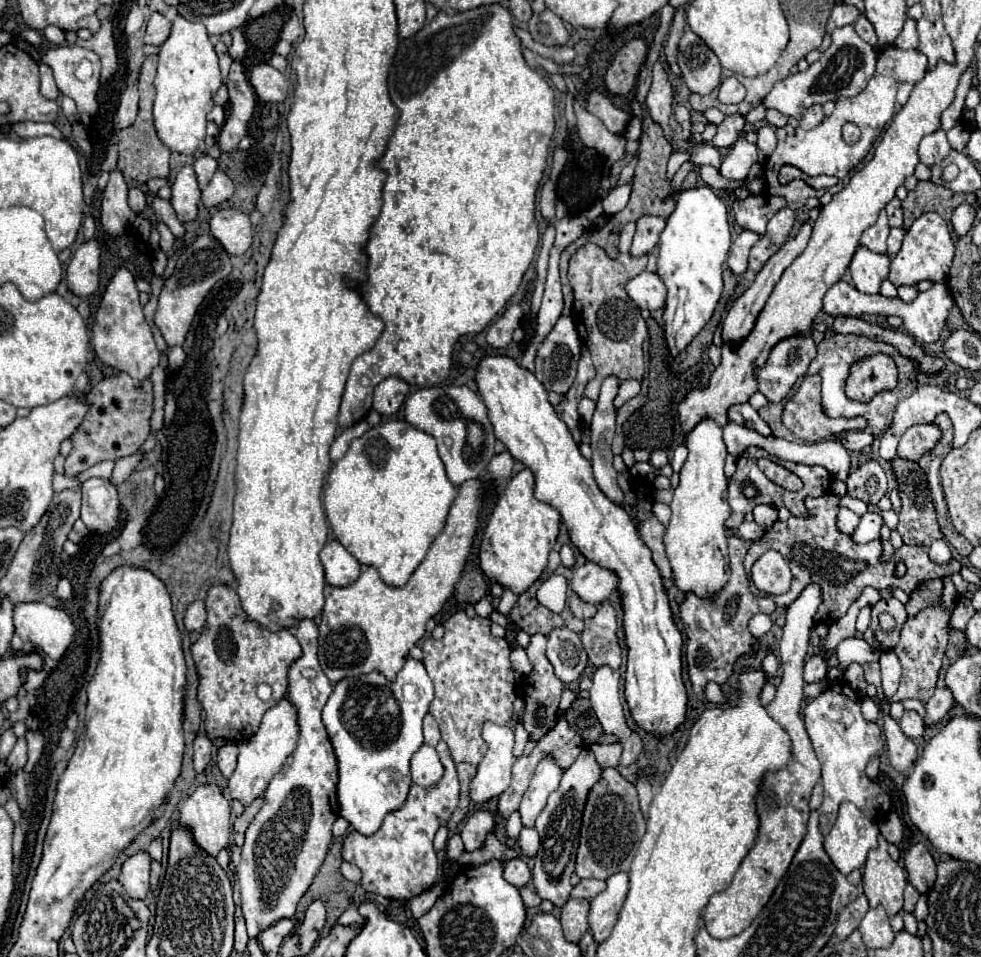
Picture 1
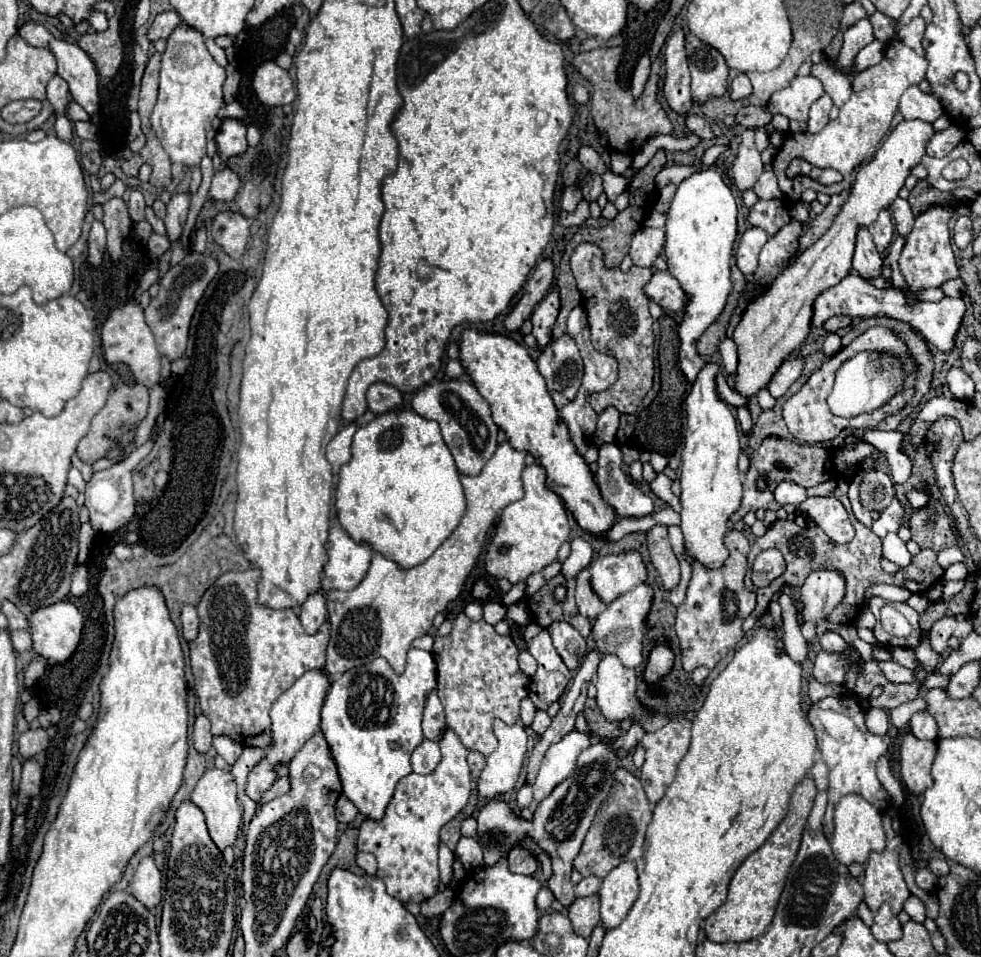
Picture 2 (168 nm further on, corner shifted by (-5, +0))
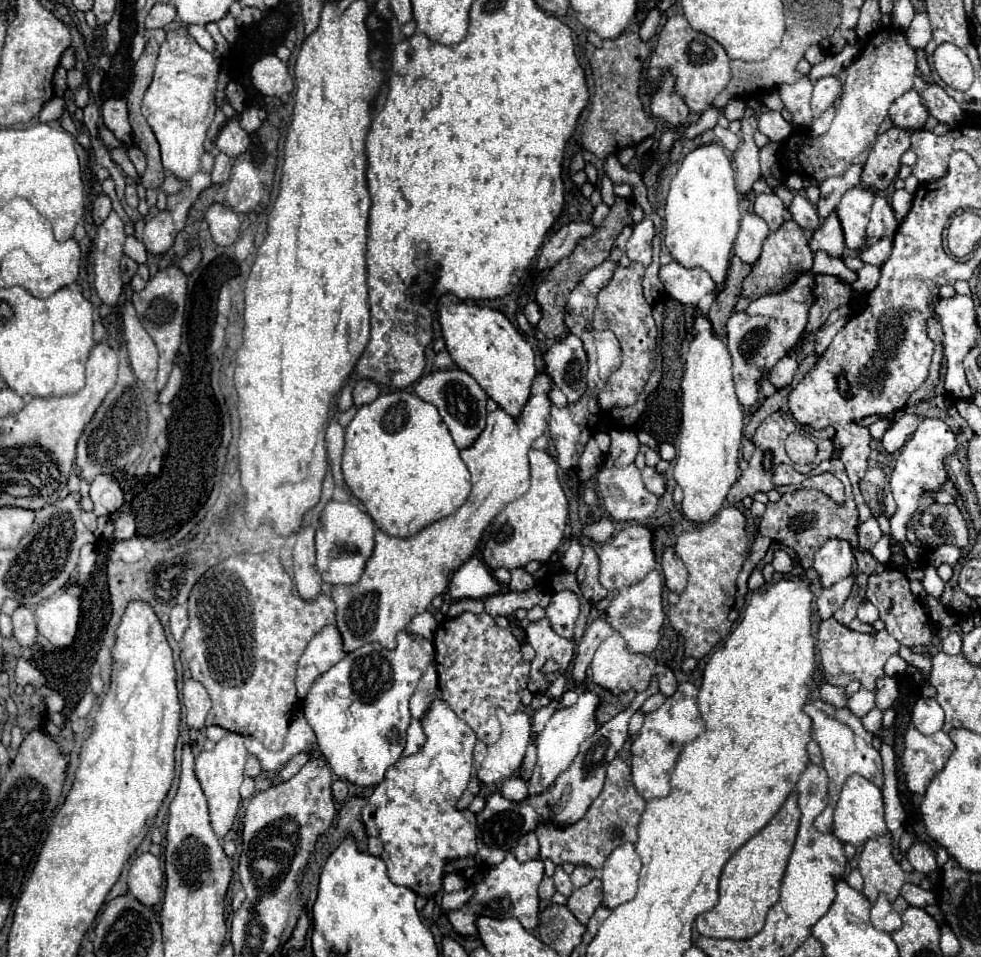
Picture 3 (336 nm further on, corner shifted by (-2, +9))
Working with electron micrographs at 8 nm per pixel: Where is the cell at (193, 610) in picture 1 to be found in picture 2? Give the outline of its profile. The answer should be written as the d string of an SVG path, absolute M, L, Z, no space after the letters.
M192 604L184 606L180 620L182 620L182 634L184 634L184 638L186 638L188 642L194 640L194 638L198 636L198 624L200 624L196 606L192 606Z

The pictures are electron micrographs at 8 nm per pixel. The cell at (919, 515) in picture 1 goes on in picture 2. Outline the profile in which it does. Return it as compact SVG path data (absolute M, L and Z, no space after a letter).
M922 486L922 492L928 494L928 504L920 510L916 510L910 518L910 530L912 540L920 548L930 548L934 552L940 552L944 548L956 546L956 536L950 530L950 520L944 514L944 506L936 496L930 494L928 486Z

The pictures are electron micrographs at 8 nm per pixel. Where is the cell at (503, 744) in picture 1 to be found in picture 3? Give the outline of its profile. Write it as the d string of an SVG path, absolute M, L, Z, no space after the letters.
M497 709L497 715L503 733L497 743L487 745L477 770L477 778L482 783L501 783L509 775L513 777L523 763L531 735L531 717L525 711L509 715L503 709Z

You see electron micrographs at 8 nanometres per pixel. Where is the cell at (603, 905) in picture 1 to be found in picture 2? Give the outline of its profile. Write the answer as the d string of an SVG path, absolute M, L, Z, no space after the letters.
M622 862L602 882L600 918L606 930L616 928L632 908L638 896L638 876L634 862Z

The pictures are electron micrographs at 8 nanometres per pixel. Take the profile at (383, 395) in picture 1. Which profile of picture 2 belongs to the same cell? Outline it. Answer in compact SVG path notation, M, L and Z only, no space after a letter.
M378 382L368 388L366 400L368 400L368 408L374 414L384 414L402 404L402 392L398 388L394 388L392 384Z

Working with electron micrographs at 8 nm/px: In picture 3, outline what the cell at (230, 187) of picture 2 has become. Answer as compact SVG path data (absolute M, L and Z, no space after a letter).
M219 153L219 155L215 157L215 167L213 167L213 171L211 171L213 183L225 183L225 181L229 179L231 165L233 165L233 161L231 161L225 153Z

